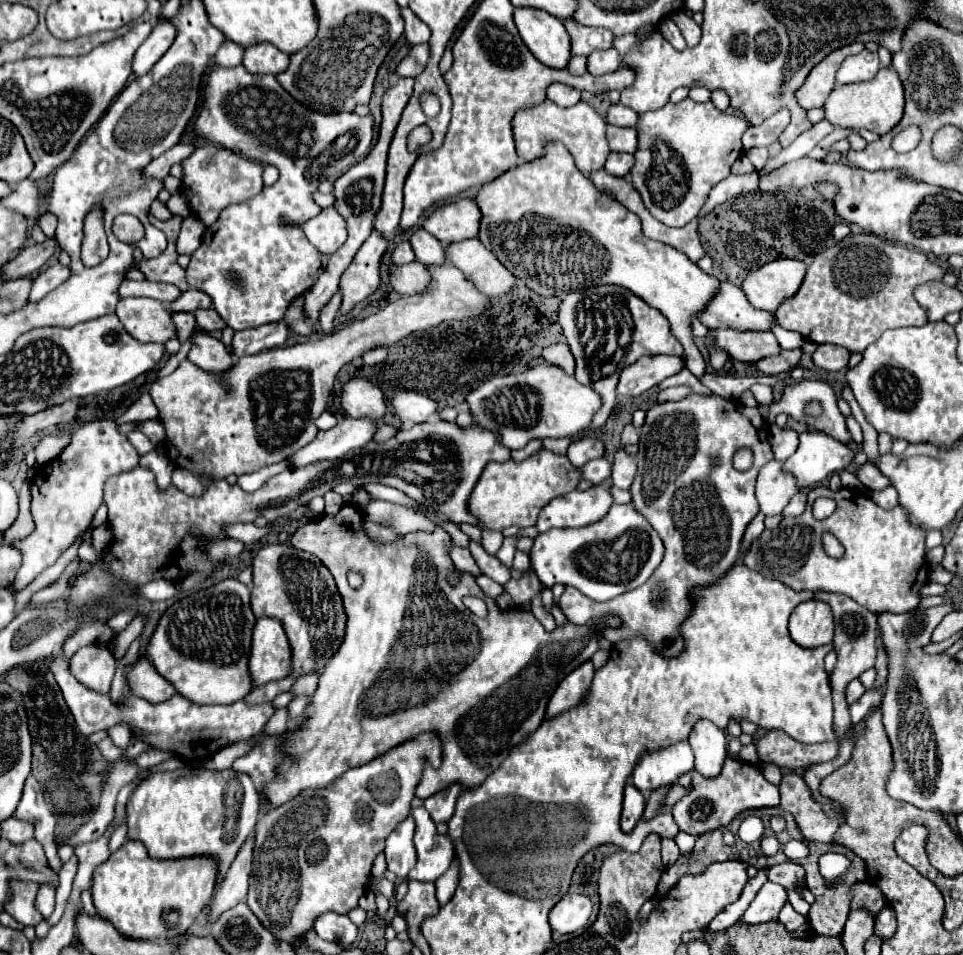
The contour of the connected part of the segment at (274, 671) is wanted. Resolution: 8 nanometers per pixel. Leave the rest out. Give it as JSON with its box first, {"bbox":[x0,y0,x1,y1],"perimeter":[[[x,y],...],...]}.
{"bbox":[249,619,293,685],"perimeter":[[[257,619],[253,629],[249,671],[253,675],[253,685],[281,681],[293,671],[291,645],[285,637],[283,625],[277,619]]]}

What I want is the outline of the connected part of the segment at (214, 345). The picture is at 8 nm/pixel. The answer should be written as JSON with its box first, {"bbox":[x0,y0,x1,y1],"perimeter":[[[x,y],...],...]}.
{"bbox":[189,333,235,375],"perimeter":[[[195,333],[189,361],[213,375],[225,375],[235,363],[227,353],[225,345],[207,333]]]}

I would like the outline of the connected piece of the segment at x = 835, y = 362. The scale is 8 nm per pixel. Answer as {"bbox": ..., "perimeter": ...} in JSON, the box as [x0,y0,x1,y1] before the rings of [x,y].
{"bbox":[811,345,849,371],"perimeter":[[[817,345],[817,349],[811,355],[811,361],[815,367],[825,371],[839,371],[847,367],[849,351],[839,345]]]}

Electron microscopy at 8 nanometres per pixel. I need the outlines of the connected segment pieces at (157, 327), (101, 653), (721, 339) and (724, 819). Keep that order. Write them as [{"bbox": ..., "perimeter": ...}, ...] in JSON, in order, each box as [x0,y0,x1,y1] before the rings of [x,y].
[{"bbox":[115,297,177,343],"perimeter":[[[137,297],[137,299],[121,299],[117,303],[115,313],[119,315],[123,327],[127,329],[127,333],[131,337],[135,337],[137,341],[143,343],[167,343],[169,339],[177,339],[177,329],[173,325],[171,313],[165,309],[165,305],[161,301],[155,299],[145,299],[145,297]]]},{"bbox":[71,645,117,693],"perimeter":[[[97,645],[81,647],[71,659],[71,673],[75,679],[97,693],[109,693],[117,661],[113,655]]]},{"bbox":[715,329,781,363],"perimeter":[[[719,329],[715,331],[717,345],[727,351],[733,361],[739,363],[755,363],[763,357],[779,353],[781,347],[773,333],[757,333],[757,331],[733,331],[733,329]]]},{"bbox":[673,759,779,837],"perimeter":[[[727,759],[721,775],[715,779],[705,779],[705,785],[693,785],[693,789],[675,803],[673,817],[681,831],[699,837],[703,833],[727,827],[739,813],[761,809],[761,807],[779,807],[779,787],[769,783],[757,765],[743,763],[737,759]]]}]

